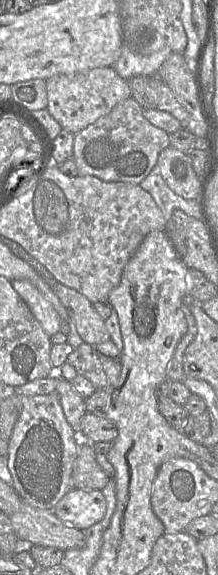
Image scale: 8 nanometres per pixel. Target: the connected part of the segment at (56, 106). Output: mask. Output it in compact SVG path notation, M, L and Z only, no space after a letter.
M98 67L87 71L56 74L46 79L47 109L63 129L77 134L97 119L107 115L119 102L131 97L128 81L113 67Z

